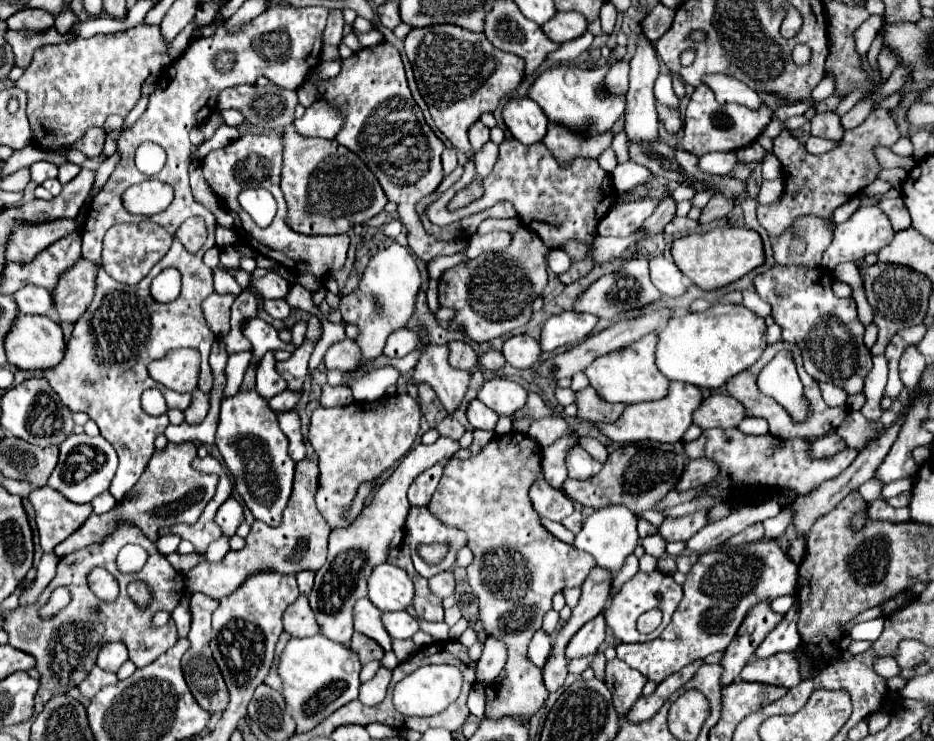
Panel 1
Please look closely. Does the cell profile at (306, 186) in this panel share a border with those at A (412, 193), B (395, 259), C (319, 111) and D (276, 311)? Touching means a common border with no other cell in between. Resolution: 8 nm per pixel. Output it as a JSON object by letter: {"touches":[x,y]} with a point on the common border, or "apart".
{"A":{"touches":[366,165]},"B":"apart","C":{"touches":[310,136]},"D":"apart"}

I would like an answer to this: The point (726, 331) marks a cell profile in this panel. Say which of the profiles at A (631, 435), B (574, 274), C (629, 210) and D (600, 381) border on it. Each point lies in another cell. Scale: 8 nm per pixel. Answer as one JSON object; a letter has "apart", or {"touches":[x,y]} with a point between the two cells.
{"A":{"touches":[686,382]},"B":"apart","C":"apart","D":{"touches":[655,361]}}

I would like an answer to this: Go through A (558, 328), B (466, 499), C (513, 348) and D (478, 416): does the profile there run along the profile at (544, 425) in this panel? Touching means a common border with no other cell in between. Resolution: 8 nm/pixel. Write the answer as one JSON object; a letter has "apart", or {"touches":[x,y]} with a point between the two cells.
{"A":"apart","B":{"touches":[534,439]},"C":"apart","D":"apart"}

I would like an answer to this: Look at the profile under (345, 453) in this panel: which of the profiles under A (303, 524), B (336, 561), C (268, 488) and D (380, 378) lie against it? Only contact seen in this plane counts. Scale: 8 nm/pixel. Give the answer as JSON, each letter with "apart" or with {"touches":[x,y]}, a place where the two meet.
{"A":{"touches":[315,502]},"B":{"touches":[343,528]},"C":"apart","D":{"touches":[370,401]}}

